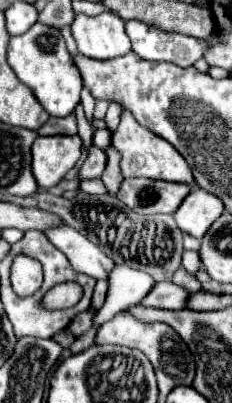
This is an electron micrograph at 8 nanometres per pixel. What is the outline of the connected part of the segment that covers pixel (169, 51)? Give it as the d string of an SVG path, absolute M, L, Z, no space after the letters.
M138 19L124 21L132 41L132 51L148 61L170 61L178 67L190 67L204 57L210 43L182 33L168 33Z

